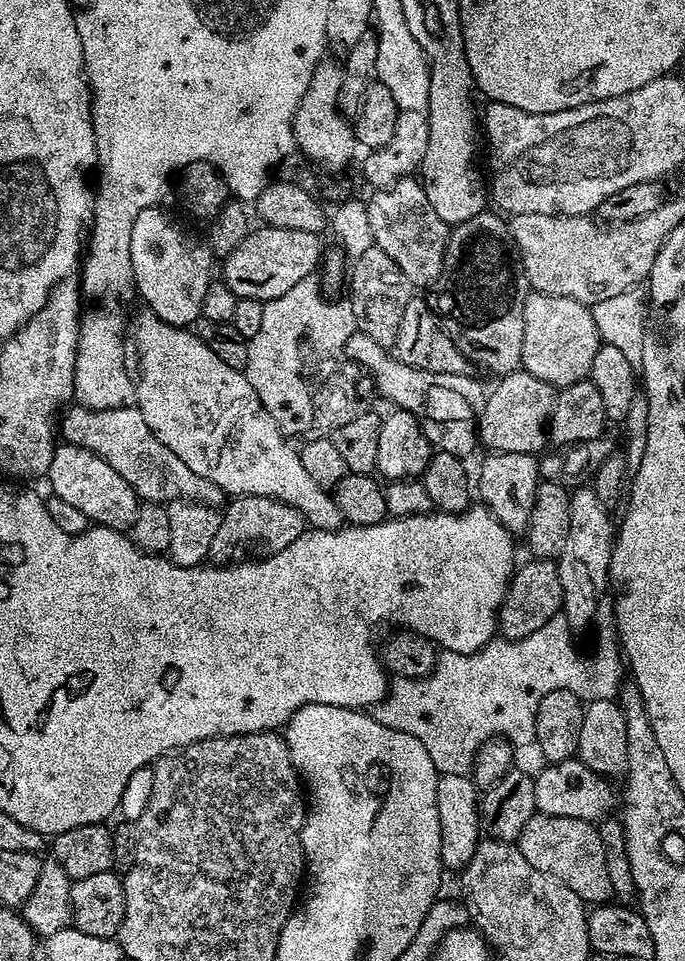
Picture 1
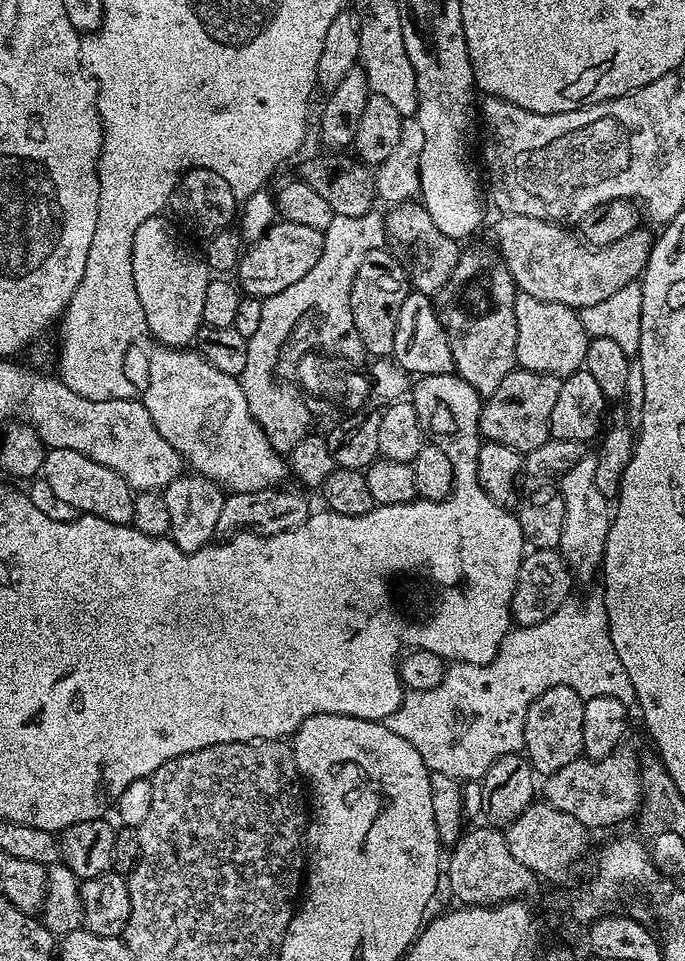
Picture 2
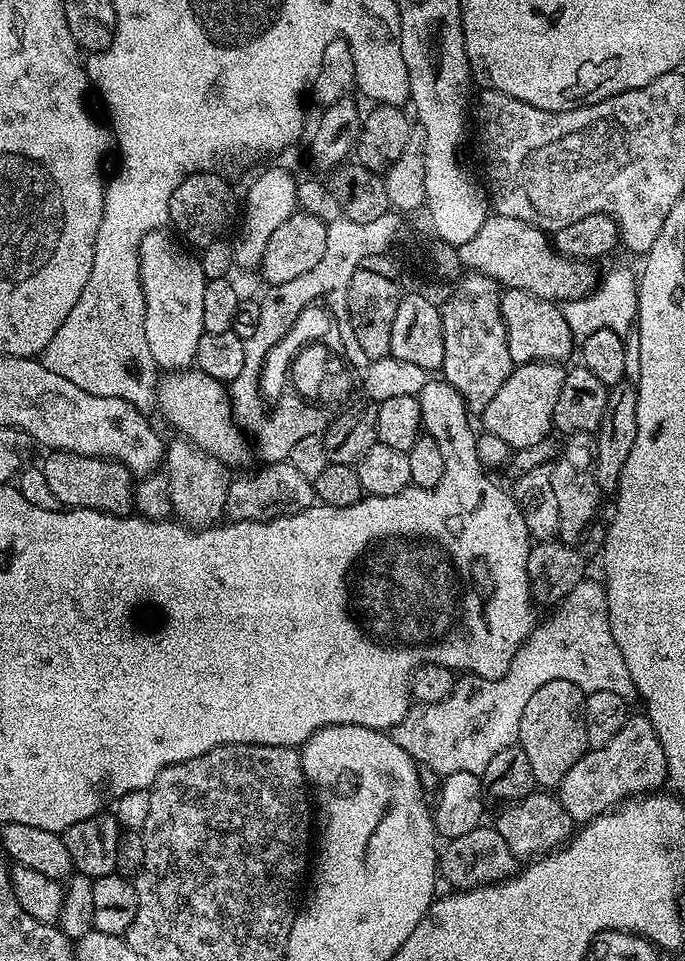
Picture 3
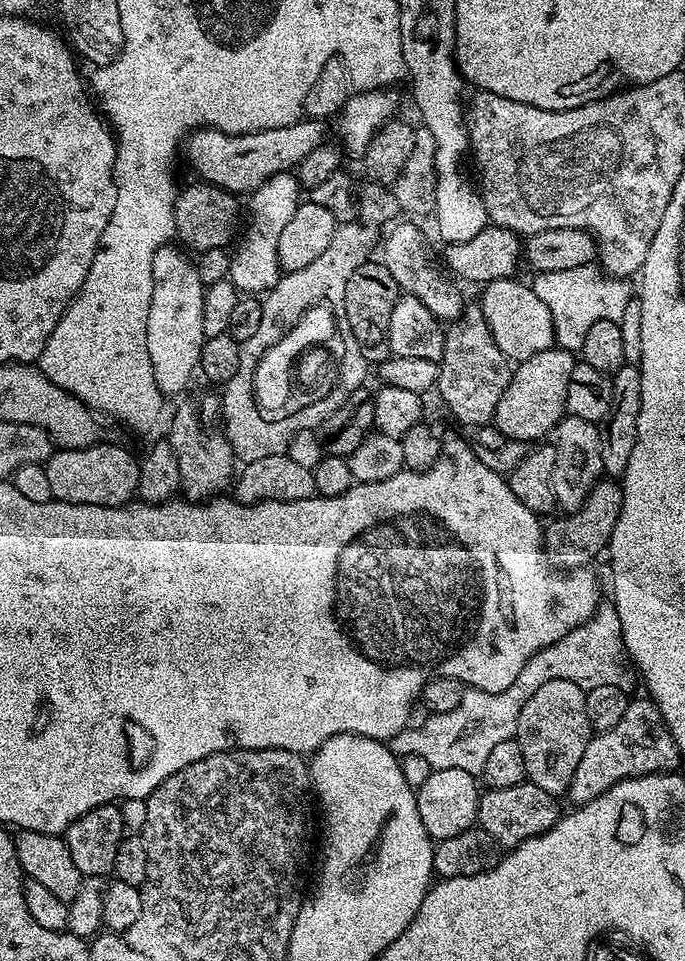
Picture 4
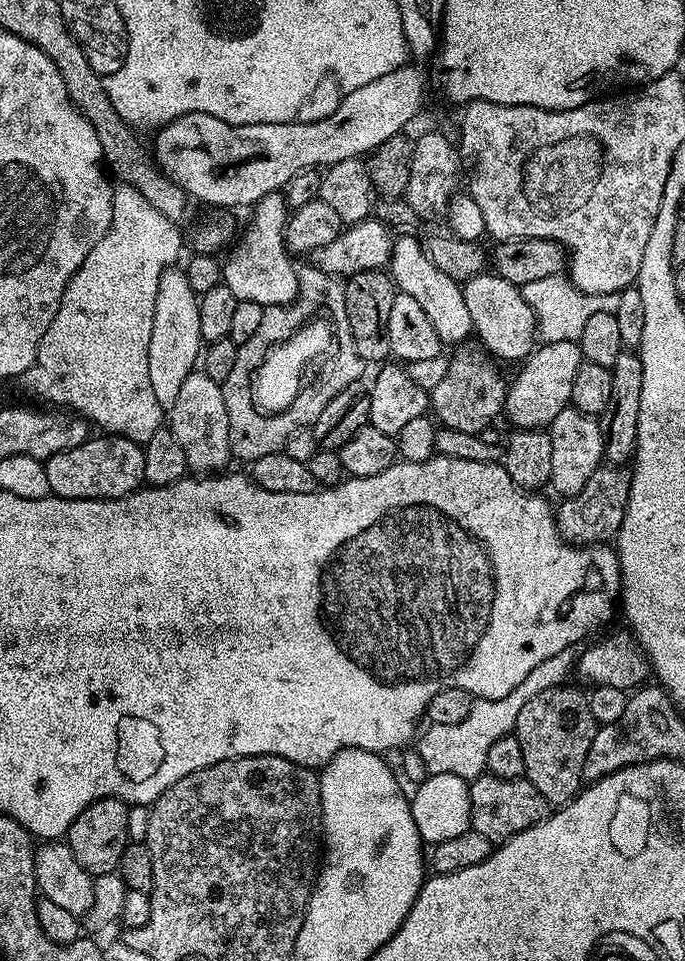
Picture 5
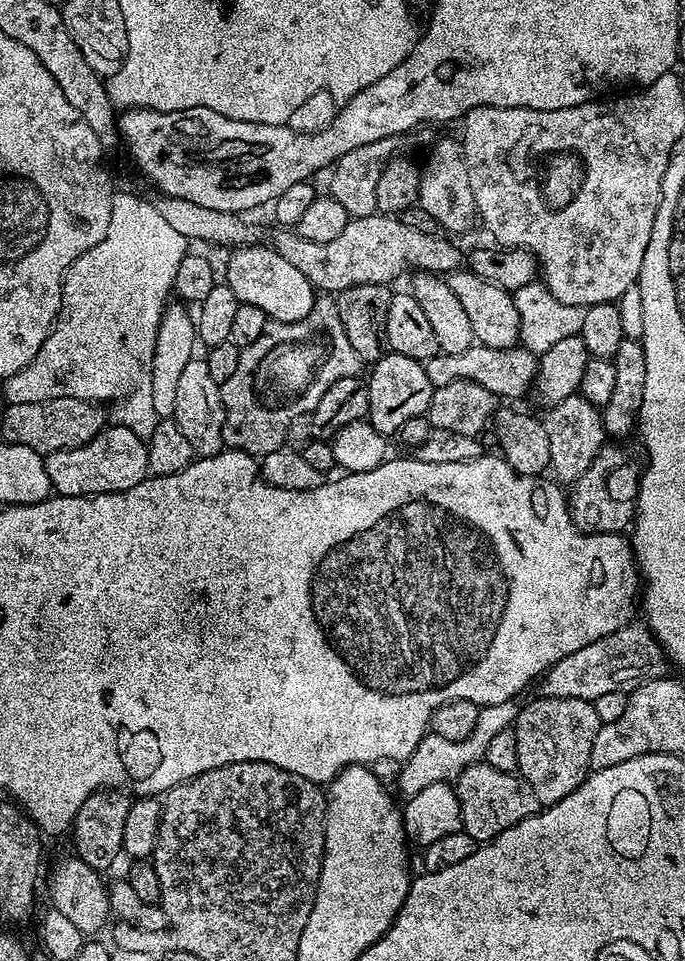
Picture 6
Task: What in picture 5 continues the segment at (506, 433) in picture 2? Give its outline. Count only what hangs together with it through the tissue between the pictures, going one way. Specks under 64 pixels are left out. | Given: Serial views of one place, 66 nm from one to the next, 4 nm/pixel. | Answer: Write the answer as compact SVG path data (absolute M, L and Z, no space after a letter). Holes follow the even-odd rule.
M574 341L541 343L519 365L520 373L508 384L503 415L516 430L544 430L572 402L572 383L578 374L582 357Z

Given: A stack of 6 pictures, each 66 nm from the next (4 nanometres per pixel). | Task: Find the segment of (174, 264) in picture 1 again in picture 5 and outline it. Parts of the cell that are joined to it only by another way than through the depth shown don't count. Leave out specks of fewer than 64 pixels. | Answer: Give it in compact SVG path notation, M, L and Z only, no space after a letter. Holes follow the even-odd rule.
M173 266L165 270L158 282L158 302L154 308L154 330L150 334L150 386L154 386L154 398L159 402L161 409L167 410L174 406L182 382L197 367L202 356L202 341L200 327L198 326L198 310L200 309L200 296L190 286L185 269Z

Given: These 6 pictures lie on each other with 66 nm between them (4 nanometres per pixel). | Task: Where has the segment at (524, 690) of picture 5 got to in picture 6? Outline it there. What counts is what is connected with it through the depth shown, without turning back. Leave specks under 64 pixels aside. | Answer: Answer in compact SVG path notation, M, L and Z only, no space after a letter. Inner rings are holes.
M507 700L501 704L486 704L478 714L478 726L474 726L474 734L462 742L450 742L450 738L426 734L418 742L418 746L408 757L400 772L401 797L407 798L418 794L418 790L426 790L426 786L434 786L434 782L448 782L460 775L470 765L483 761L484 751L493 737L502 730L512 728L516 723L516 715L521 705L516 700Z

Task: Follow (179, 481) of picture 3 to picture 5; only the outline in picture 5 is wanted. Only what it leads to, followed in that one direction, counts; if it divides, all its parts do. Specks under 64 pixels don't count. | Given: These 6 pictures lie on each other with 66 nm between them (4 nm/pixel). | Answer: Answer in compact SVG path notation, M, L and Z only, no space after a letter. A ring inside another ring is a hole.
M193 370L186 378L186 382L182 382L174 406L167 409L166 424L174 434L174 438L178 438L182 450L186 450L186 462L193 473L216 474L229 467L228 460L233 459L232 443L230 442L230 418L226 410L226 398L221 381L210 378L202 370Z

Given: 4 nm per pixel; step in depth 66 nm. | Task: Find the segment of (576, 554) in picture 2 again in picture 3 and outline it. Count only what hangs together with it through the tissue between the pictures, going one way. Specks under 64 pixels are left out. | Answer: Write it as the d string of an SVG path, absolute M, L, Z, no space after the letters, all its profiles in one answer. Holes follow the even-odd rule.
M576 432L565 440L551 465L551 482L558 505L559 537L563 541L574 542L593 520L602 493L597 486L595 437L591 433Z

